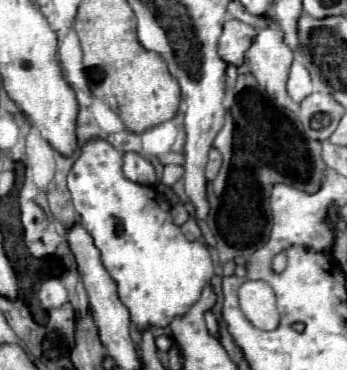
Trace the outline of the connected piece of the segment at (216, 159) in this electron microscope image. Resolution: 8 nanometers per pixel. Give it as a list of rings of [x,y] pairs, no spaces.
[[[212,148],[210,150],[210,160],[208,160],[208,166],[206,166],[206,178],[208,180],[216,178],[218,170],[220,170],[220,164],[222,164],[222,154],[216,148]]]

